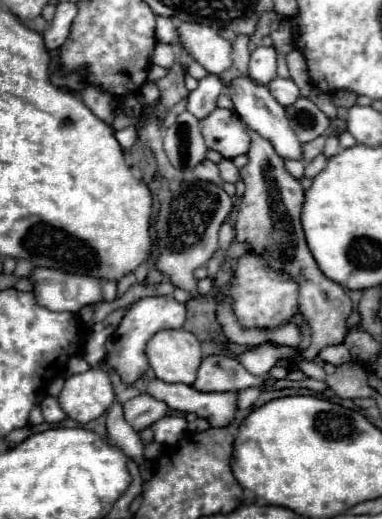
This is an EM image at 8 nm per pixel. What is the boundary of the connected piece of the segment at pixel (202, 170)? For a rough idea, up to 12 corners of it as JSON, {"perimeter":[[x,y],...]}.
{"perimeter":[[201,162],[195,176],[203,182],[221,184],[217,164]]}

